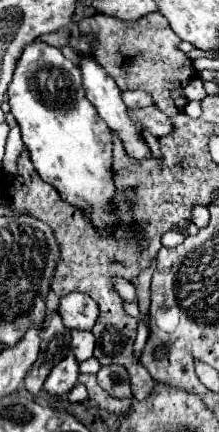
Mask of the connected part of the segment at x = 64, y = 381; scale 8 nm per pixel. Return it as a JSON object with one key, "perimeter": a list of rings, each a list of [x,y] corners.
{"perimeter":[[[70,353],[62,363],[58,363],[46,383],[44,383],[44,391],[52,397],[62,397],[62,395],[68,395],[72,391],[72,387],[76,385],[76,379],[78,379],[78,363],[74,359],[74,355]]]}

